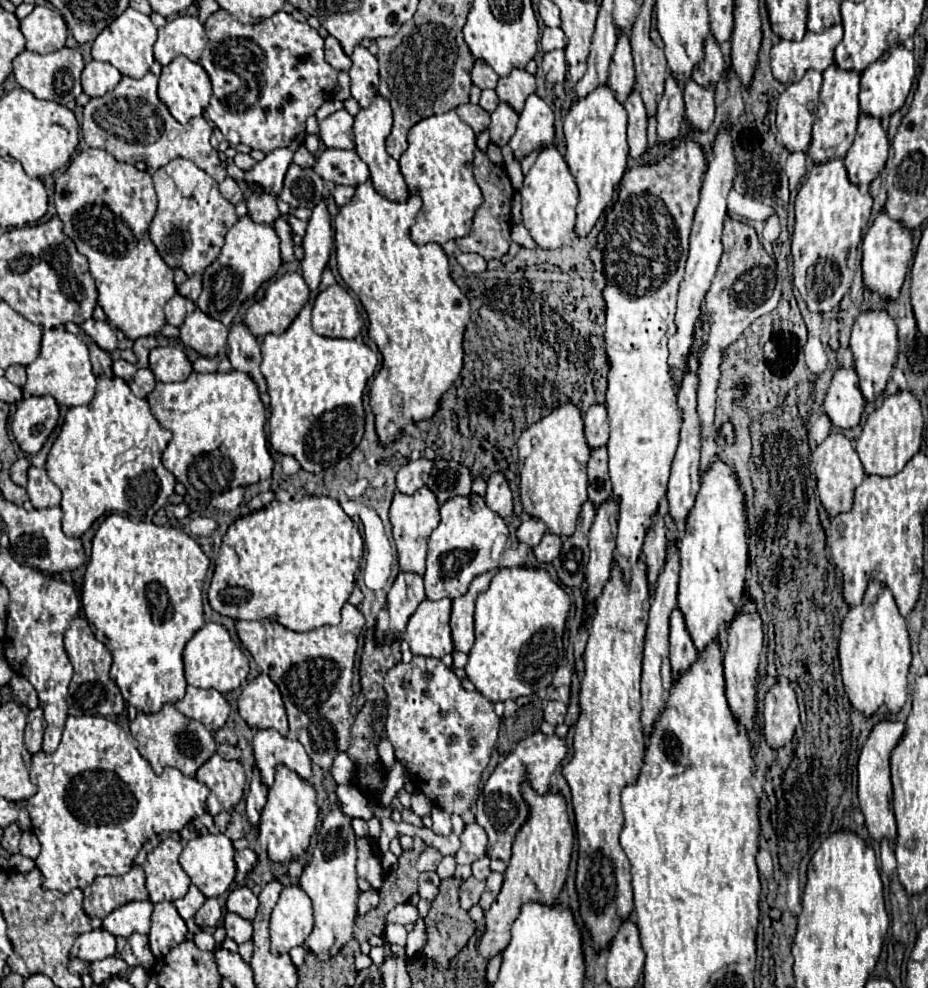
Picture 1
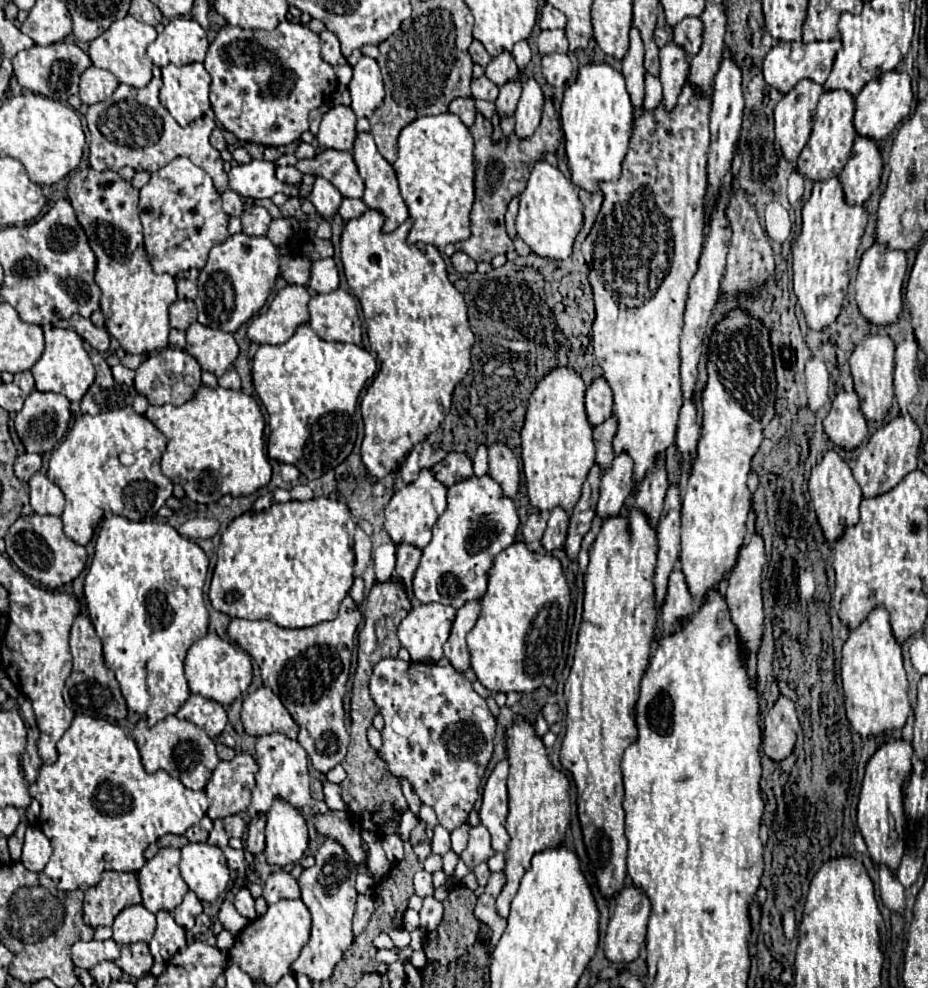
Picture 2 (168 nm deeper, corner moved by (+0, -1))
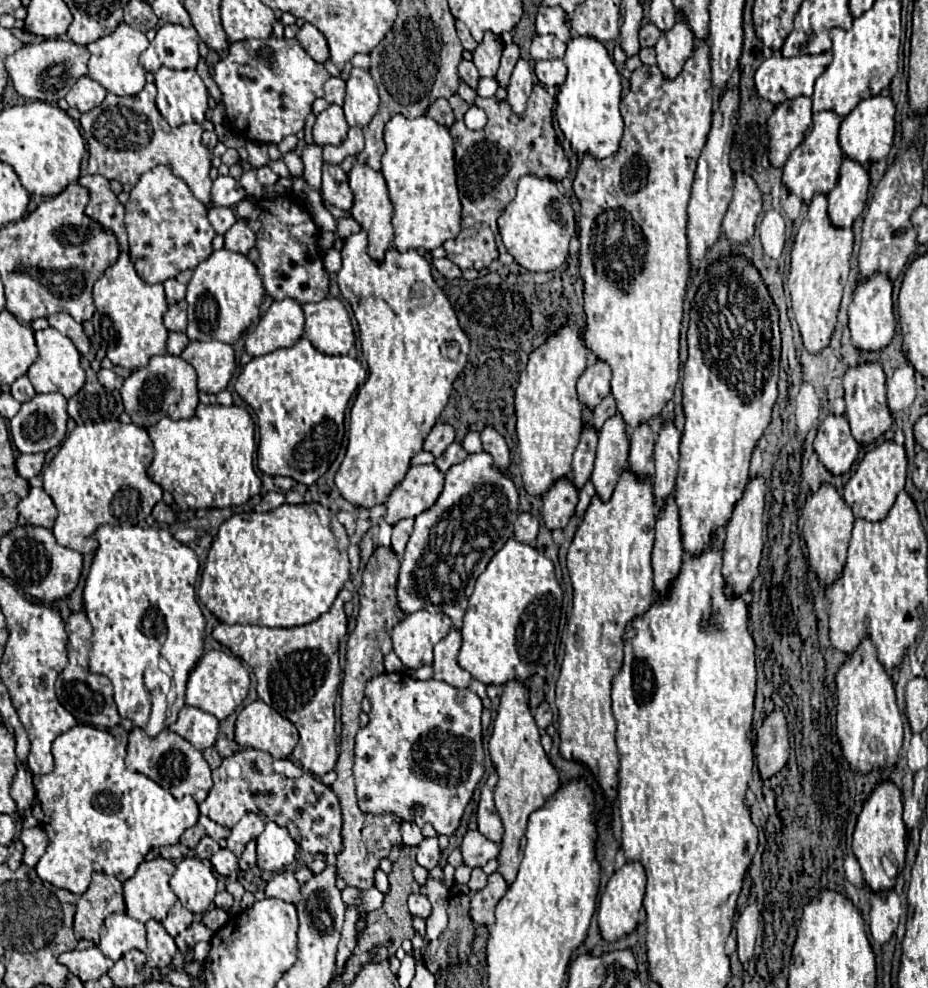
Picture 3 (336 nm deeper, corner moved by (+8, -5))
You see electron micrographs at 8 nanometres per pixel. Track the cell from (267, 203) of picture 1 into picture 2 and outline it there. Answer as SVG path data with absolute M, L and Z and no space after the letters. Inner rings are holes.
M250 206L244 210L242 214L242 232L250 234L250 236L264 236L270 224L270 214L266 208L260 206Z

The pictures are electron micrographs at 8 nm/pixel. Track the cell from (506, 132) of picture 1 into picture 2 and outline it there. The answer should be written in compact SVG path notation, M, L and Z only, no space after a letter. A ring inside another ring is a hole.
M520 76L500 86L500 96L496 100L496 110L498 110L500 118L514 114L518 98L520 98L520 92L522 92L522 78Z

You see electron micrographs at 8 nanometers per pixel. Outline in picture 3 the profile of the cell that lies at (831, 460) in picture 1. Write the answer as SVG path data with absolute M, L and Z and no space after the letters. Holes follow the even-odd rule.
M824 482L816 492L810 492L804 508L802 508L802 518L804 518L804 540L808 546L808 556L810 556L810 566L816 570L820 582L830 584L838 574L842 572L842 566L846 564L846 550L848 542L852 536L852 524L854 524L854 514L850 506L844 502L844 498L838 494L838 490Z

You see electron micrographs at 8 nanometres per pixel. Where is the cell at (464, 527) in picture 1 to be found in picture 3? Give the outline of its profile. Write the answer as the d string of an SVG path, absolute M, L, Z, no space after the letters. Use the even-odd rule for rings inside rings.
M486 452L470 454L458 466L452 466L446 472L444 490L436 500L436 504L416 518L414 532L408 540L406 554L400 564L400 576L398 576L400 608L406 614L418 610L444 612L446 616L452 618L454 626L460 628L476 578L484 572L492 556L506 544L506 540L512 538L516 518L518 518L518 492L512 480L494 468L490 454Z

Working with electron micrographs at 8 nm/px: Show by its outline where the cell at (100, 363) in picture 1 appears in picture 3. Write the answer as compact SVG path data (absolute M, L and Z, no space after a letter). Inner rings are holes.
M82 358L82 368L86 370L86 384L68 400L68 414L78 424L84 424L88 420L118 420L118 416L124 412L122 396L118 392L106 390L98 382L96 372L90 368L90 362L86 358Z

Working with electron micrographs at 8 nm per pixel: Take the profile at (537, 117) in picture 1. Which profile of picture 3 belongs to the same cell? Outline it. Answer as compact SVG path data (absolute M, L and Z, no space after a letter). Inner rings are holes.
M520 58L508 84L508 104L518 118L524 118L526 102L528 102L528 96L532 94L532 86L534 86L534 80L532 80L530 64Z

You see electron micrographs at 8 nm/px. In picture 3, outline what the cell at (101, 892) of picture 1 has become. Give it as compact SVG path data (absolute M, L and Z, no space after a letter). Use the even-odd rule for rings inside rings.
M96 872L90 888L78 900L74 916L74 932L78 934L78 938L98 942L104 918L114 912L118 914L126 912L122 882L116 876Z

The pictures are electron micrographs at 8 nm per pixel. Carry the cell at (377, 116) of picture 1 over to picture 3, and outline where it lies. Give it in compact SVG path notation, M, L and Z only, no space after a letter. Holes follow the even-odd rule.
M356 162L352 166L352 170L348 172L348 178L350 178L350 188L354 192L354 206L352 206L350 214L368 232L368 254L376 262L380 262L384 258L386 248L392 246L392 242L394 242L394 230L392 230L392 224L390 224L390 218L392 218L392 202L388 198L386 180L384 180L382 172L372 170L364 162Z

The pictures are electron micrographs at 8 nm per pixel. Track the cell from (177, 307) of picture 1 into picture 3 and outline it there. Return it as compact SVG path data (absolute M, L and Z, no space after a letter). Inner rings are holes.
M178 302L164 314L164 326L170 332L186 332L186 304Z

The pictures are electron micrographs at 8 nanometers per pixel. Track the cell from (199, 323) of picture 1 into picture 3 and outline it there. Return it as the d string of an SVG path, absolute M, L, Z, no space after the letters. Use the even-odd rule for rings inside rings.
M192 340L184 348L182 358L194 366L198 374L198 390L212 394L218 394L226 388L236 368L232 346L218 340Z

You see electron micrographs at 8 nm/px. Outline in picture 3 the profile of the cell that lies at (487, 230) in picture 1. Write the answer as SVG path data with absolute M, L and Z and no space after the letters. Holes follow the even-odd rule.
M540 84L534 86L528 100L526 118L522 120L510 114L510 106L506 106L506 102L498 102L496 98L486 100L478 96L476 106L488 114L488 122L482 130L466 128L464 114L470 106L464 104L458 94L454 94L448 102L456 114L456 122L450 132L456 142L456 174L462 200L462 232L458 238L444 242L444 250L446 258L458 264L462 270L482 270L498 258L498 250L494 244L494 236L498 232L496 220L514 198L518 178L522 178L524 174L538 174L542 178L562 180L568 174L570 164L564 156L562 146L556 140L556 132L552 126L554 98Z

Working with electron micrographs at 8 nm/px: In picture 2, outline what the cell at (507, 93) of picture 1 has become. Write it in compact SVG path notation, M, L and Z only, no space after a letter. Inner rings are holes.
M504 50L502 54L498 54L498 58L492 58L490 64L486 66L486 76L498 86L516 78L518 76L518 66L516 66L512 54Z

